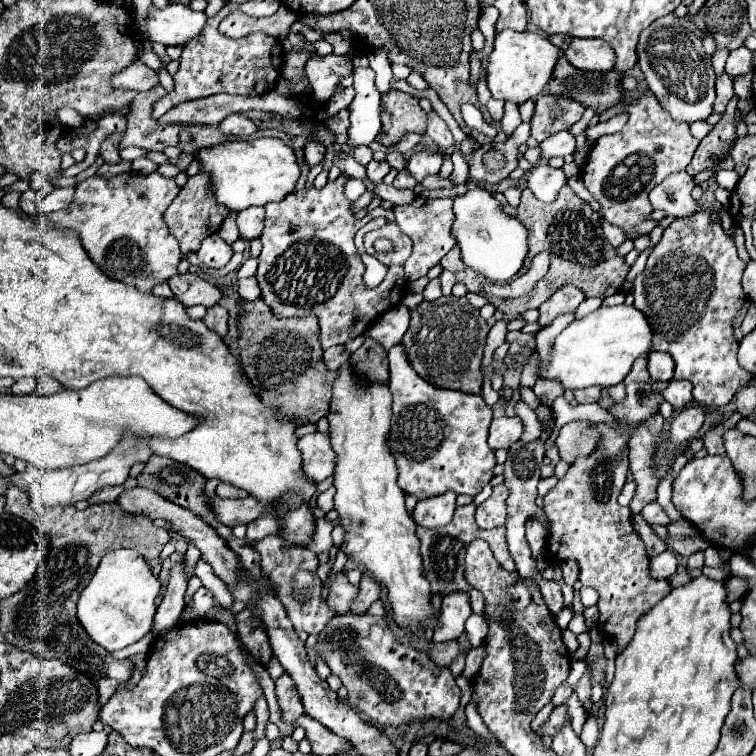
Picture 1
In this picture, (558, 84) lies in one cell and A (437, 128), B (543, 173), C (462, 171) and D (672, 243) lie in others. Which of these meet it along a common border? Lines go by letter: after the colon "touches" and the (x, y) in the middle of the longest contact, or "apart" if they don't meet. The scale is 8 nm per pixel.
A: apart
B: apart
C: apart
D: apart

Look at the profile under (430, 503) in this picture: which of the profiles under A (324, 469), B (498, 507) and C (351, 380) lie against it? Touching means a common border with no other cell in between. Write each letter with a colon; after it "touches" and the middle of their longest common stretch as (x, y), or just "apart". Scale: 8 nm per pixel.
A: apart
B: apart
C: touches (413, 519)

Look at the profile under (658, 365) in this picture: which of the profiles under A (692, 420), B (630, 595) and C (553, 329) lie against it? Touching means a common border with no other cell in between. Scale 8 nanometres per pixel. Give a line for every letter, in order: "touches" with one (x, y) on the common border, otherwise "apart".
A: apart
B: touches (650, 374)
C: apart

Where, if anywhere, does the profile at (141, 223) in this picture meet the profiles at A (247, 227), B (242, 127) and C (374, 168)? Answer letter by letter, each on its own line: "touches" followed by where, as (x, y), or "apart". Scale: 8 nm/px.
A: apart
B: apart
C: apart

